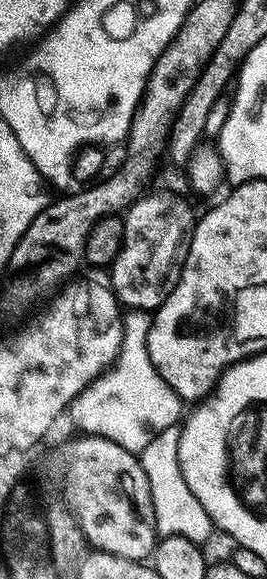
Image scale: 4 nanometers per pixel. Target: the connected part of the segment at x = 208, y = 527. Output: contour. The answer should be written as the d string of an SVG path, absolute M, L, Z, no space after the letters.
M178 424L158 433L148 446L139 453L139 462L148 478L149 491L152 492L153 516L159 537L180 535L198 545L203 545L214 532L214 525L191 489L184 480L183 468L179 460L179 440L183 427Z

